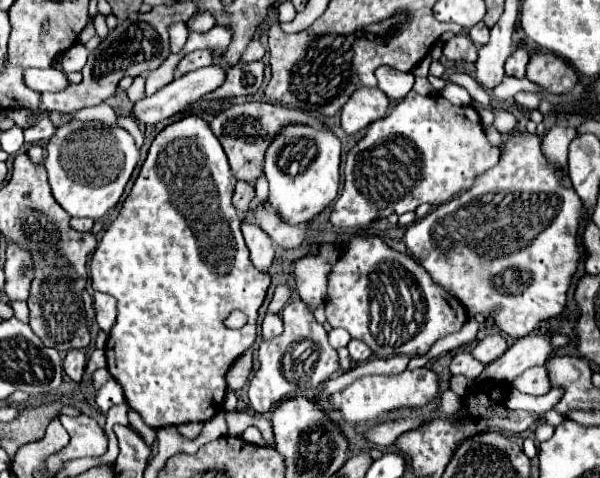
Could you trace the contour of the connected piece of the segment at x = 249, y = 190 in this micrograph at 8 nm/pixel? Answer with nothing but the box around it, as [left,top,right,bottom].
[233,182,255,218]

